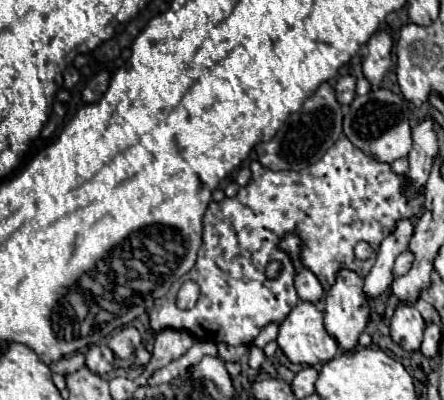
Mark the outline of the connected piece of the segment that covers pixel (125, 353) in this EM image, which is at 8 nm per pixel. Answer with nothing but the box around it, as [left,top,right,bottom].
[107,327,141,359]

